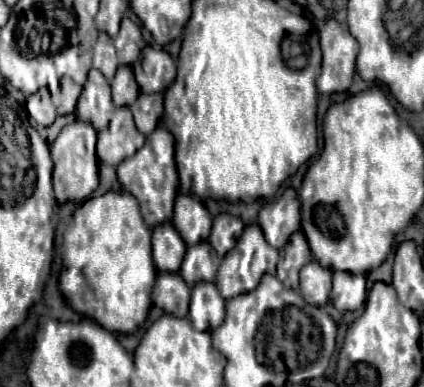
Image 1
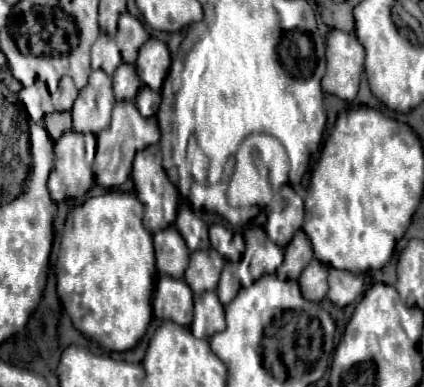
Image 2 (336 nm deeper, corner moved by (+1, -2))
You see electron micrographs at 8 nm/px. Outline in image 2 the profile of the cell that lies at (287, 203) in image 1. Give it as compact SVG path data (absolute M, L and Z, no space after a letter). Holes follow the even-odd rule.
M288 185L280 191L280 197L284 199L284 207L280 211L268 213L266 233L278 247L286 247L294 233L302 227L304 203Z

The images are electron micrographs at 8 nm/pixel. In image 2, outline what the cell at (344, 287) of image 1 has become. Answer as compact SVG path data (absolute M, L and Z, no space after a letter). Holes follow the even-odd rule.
M330 269L328 275L328 299L336 305L336 307L346 307L348 303L356 301L362 295L364 289L364 277L362 275L354 275L350 271L338 271L338 269Z

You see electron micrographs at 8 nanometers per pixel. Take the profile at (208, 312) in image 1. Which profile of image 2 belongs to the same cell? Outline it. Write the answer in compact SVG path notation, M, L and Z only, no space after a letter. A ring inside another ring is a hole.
M206 291L206 295L198 295L194 299L194 321L190 325L192 333L200 339L210 339L224 327L224 307L218 301L216 291Z

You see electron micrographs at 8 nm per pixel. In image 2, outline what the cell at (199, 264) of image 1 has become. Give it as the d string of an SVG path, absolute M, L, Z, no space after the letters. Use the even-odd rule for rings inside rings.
M214 249L194 251L190 255L190 265L184 273L184 281L188 283L194 295L202 295L204 291L216 289L222 267L224 267L224 259Z

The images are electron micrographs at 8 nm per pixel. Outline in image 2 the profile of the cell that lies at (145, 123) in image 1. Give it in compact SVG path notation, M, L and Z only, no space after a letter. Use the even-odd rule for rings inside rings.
M142 87L138 91L138 99L136 99L136 107L142 113L142 117L152 117L156 115L158 107L160 107L160 93L152 91L150 87Z

